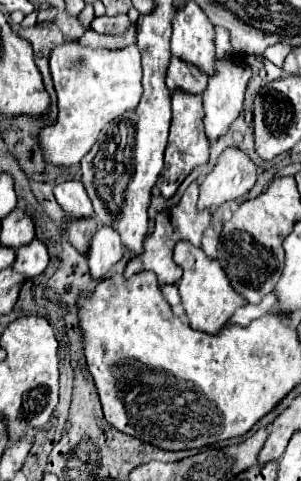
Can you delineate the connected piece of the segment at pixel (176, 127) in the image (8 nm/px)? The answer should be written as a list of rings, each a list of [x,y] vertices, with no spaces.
[[[175,89],[171,97],[171,107],[173,107],[173,119],[171,119],[171,133],[169,133],[169,143],[165,149],[165,167],[163,173],[157,181],[161,195],[169,199],[181,181],[193,171],[193,167],[207,163],[209,159],[209,139],[205,137],[205,127],[201,125],[203,121],[203,101],[201,95],[195,93],[185,93],[183,89]]]

